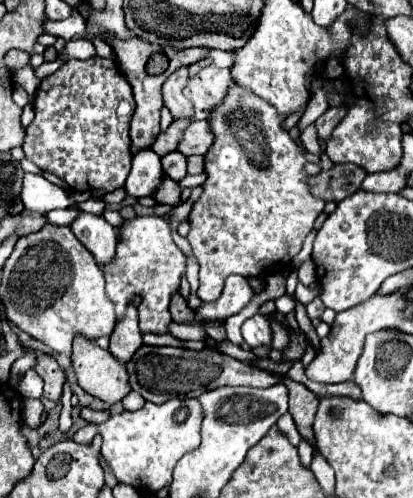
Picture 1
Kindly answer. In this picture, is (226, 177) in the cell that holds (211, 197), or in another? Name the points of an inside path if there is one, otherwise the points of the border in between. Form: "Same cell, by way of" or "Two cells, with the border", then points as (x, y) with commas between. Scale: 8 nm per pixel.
Same cell, by way of (221, 188)

